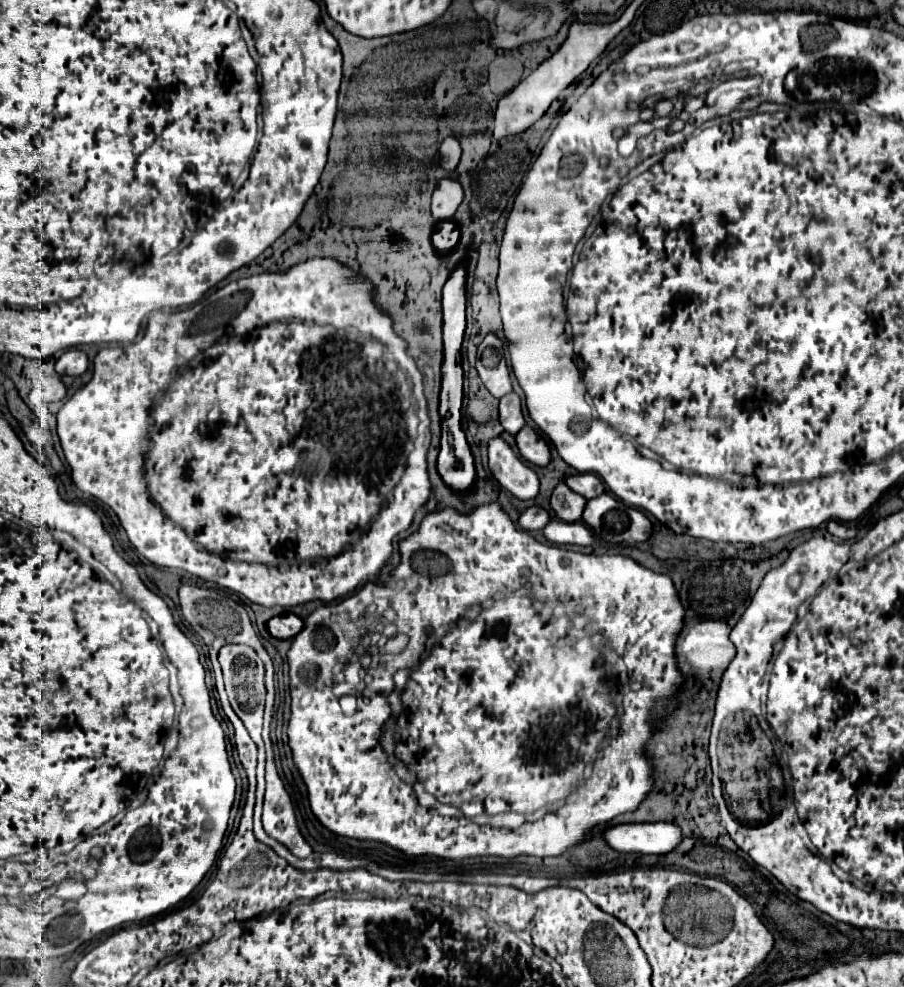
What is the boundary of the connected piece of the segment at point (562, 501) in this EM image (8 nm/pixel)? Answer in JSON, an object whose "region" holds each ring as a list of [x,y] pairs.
{"region":[[[559,484],[551,494],[551,510],[559,520],[565,522],[577,522],[581,520],[581,512],[585,506],[585,498],[571,492],[565,484]]]}

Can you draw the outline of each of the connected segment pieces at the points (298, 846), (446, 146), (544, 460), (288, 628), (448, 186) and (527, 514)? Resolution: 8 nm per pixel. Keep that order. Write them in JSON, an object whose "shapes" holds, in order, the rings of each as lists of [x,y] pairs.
{"shapes":[[[[265,722],[263,740],[265,740],[265,748],[267,748],[267,768],[265,768],[267,788],[265,788],[265,802],[263,802],[265,832],[269,836],[273,836],[275,840],[283,842],[293,854],[305,858],[311,854],[311,846],[307,844],[307,840],[303,838],[303,834],[297,826],[291,794],[285,790],[285,784],[277,774],[275,760],[273,760],[273,746],[271,746],[271,738],[269,738],[269,722]]],[[[449,136],[443,140],[441,144],[441,168],[443,170],[455,170],[457,164],[459,164],[459,158],[461,158],[461,146],[459,146],[459,140],[455,136]]],[[[523,426],[517,436],[515,436],[515,442],[517,442],[517,448],[519,448],[519,454],[535,464],[535,466],[547,466],[549,464],[549,446],[547,442],[531,428],[531,426]]],[[[283,614],[283,616],[271,618],[269,624],[267,624],[267,628],[269,628],[271,636],[285,640],[285,638],[297,636],[301,632],[301,628],[303,628],[303,622],[295,614]]],[[[443,178],[439,180],[435,192],[433,192],[433,204],[431,204],[431,214],[435,220],[451,220],[457,206],[463,200],[463,188],[457,180]]],[[[529,506],[529,508],[525,508],[521,514],[519,514],[519,526],[523,528],[523,530],[541,530],[545,524],[549,524],[549,514],[543,510],[543,508],[539,508],[539,506]]]]}

